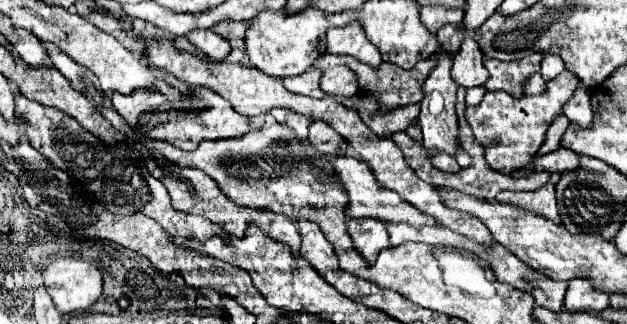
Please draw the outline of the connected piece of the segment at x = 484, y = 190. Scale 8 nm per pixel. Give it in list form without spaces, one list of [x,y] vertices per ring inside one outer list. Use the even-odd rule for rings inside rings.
[[[458,86],[456,116],[458,116],[458,126],[460,126],[460,144],[462,144],[464,152],[468,152],[468,156],[472,158],[472,166],[462,168],[462,170],[458,170],[456,174],[442,174],[442,172],[436,172],[436,170],[430,168],[428,158],[426,158],[426,156],[420,156],[420,152],[418,152],[418,150],[420,150],[418,142],[414,142],[406,132],[396,132],[394,136],[390,136],[390,140],[394,140],[394,142],[398,144],[398,148],[402,150],[402,154],[404,154],[404,158],[406,158],[406,162],[416,170],[416,174],[418,174],[424,182],[430,182],[430,184],[434,184],[434,186],[448,186],[448,188],[460,190],[460,192],[464,192],[464,194],[468,194],[468,196],[478,196],[478,198],[482,198],[482,200],[494,200],[494,196],[496,196],[498,190],[502,190],[502,188],[508,188],[508,190],[536,190],[536,182],[534,182],[536,176],[534,176],[534,174],[532,174],[532,176],[524,176],[524,178],[510,178],[510,176],[500,174],[500,172],[496,172],[496,170],[492,170],[492,168],[486,166],[484,150],[482,150],[482,146],[474,140],[472,130],[470,130],[470,126],[468,126],[468,122],[466,122],[466,118],[464,118],[464,108],[466,108],[466,104],[464,104],[464,94],[466,94],[466,88]],[[412,154],[414,154],[414,156],[412,156]],[[530,180],[532,180],[532,186],[530,186]]]

